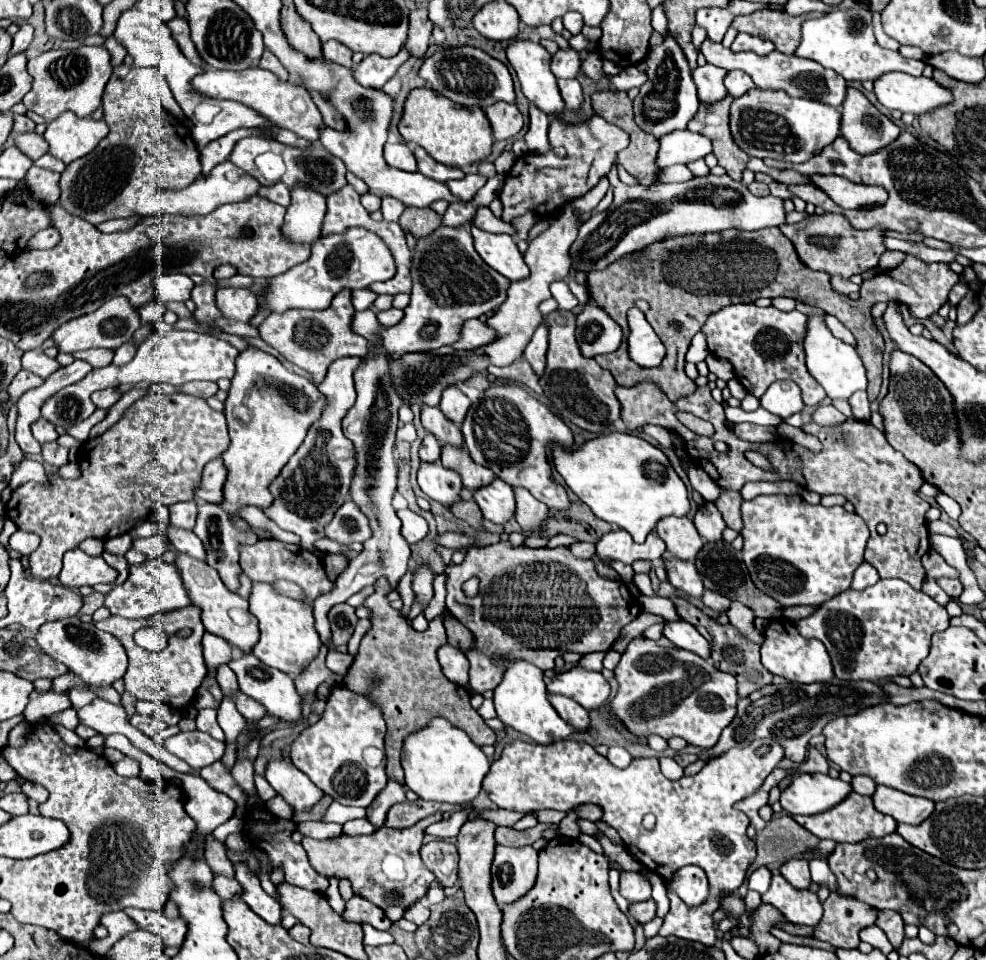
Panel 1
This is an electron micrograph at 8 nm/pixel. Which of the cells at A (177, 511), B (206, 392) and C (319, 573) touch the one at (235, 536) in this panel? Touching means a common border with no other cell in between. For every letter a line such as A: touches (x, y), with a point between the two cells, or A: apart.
A: touches (196, 515)
B: apart
C: touches (238, 551)

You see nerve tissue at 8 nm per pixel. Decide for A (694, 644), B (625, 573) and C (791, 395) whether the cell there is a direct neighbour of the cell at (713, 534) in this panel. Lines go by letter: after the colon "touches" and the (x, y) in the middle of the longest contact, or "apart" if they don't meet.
A: apart
B: apart
C: apart

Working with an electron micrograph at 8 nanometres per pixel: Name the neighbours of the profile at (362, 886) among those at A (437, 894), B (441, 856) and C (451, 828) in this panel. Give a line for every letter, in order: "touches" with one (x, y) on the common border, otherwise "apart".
A: touches (427, 890)
B: touches (425, 864)
C: touches (431, 824)

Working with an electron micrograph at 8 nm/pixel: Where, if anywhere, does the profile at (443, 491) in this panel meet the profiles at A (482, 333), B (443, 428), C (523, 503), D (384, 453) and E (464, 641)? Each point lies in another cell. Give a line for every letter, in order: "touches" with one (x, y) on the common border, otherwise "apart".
A: apart
B: apart
C: apart
D: apart
E: apart

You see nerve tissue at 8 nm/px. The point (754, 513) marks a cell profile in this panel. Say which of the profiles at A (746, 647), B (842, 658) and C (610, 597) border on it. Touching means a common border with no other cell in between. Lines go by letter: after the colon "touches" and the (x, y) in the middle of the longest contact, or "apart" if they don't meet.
A: apart
B: touches (834, 595)
C: apart

